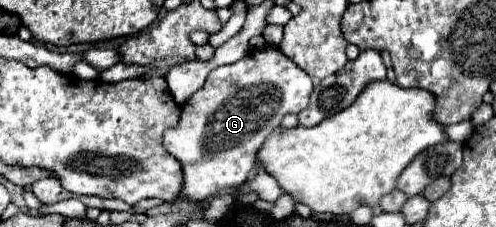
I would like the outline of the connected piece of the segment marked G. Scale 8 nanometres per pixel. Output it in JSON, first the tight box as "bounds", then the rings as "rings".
{"bounds":[164,46,314,202],"rings":[[[278,46],[250,50],[242,60],[230,66],[214,68],[204,86],[182,104],[178,124],[164,132],[164,148],[182,164],[184,172],[184,184],[178,196],[192,202],[206,202],[222,190],[246,182],[248,172],[256,166],[256,152],[262,142],[280,126],[280,120],[286,114],[298,114],[308,106],[312,88],[314,84],[310,76],[290,58],[286,58]]]}

